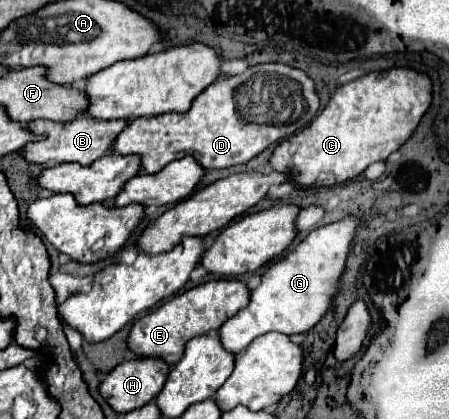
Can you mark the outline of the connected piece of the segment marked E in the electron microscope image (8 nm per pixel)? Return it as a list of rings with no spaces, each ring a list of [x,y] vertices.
[[[211,280],[199,284],[183,294],[173,296],[151,314],[137,320],[131,328],[127,344],[139,356],[159,356],[169,366],[173,366],[183,358],[185,344],[191,338],[207,334],[211,330],[219,330],[223,322],[227,322],[233,314],[237,314],[249,304],[249,298],[251,298],[251,290],[247,288],[247,284],[239,280]]]

